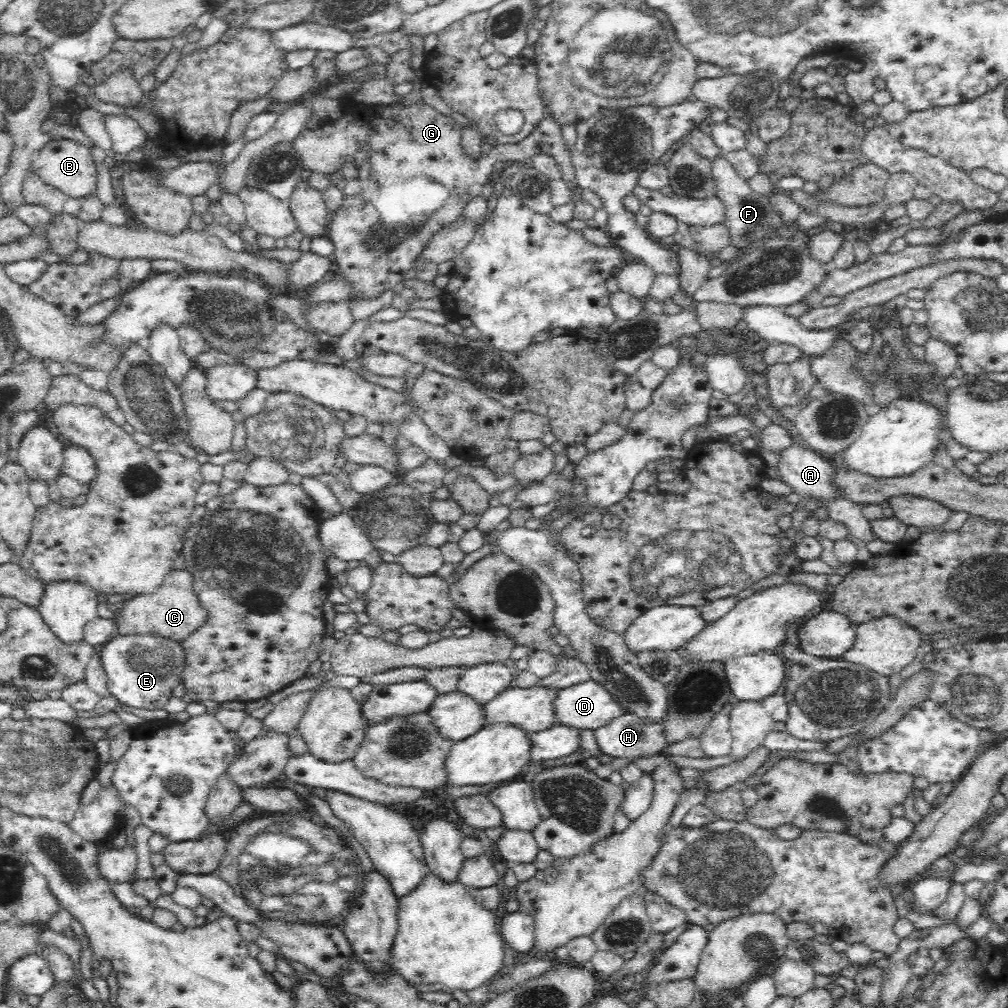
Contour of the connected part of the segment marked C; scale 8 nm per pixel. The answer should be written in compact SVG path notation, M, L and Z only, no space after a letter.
M188 569L172 570L162 584L150 594L139 594L119 605L115 630L118 635L160 635L171 642L182 642L197 631L207 618L206 610L200 605L192 587L193 578Z

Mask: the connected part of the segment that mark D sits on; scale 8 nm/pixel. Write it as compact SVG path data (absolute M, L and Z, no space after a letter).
M592 679L559 690L551 708L556 725L571 731L594 731L627 713L618 706L614 696Z

